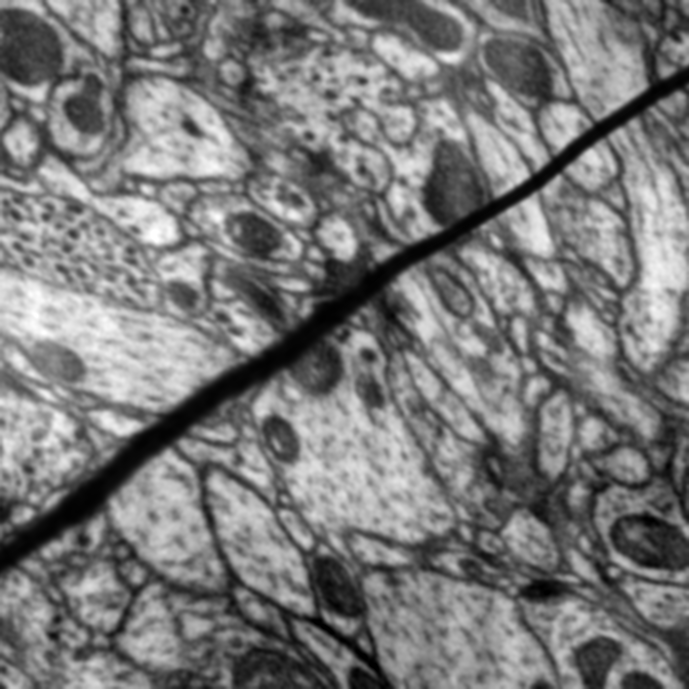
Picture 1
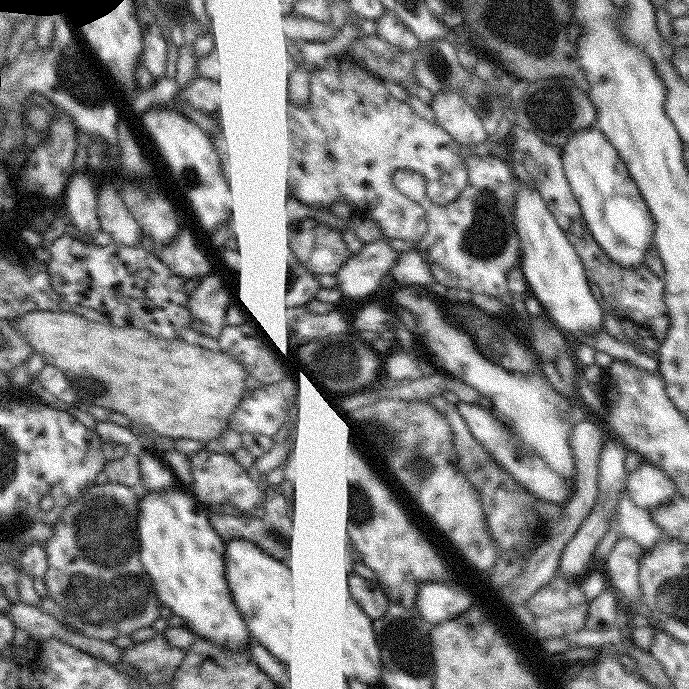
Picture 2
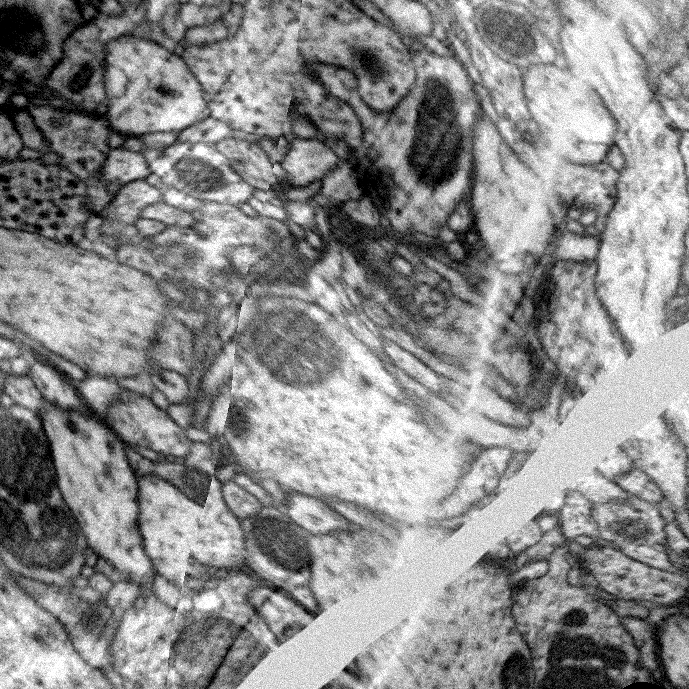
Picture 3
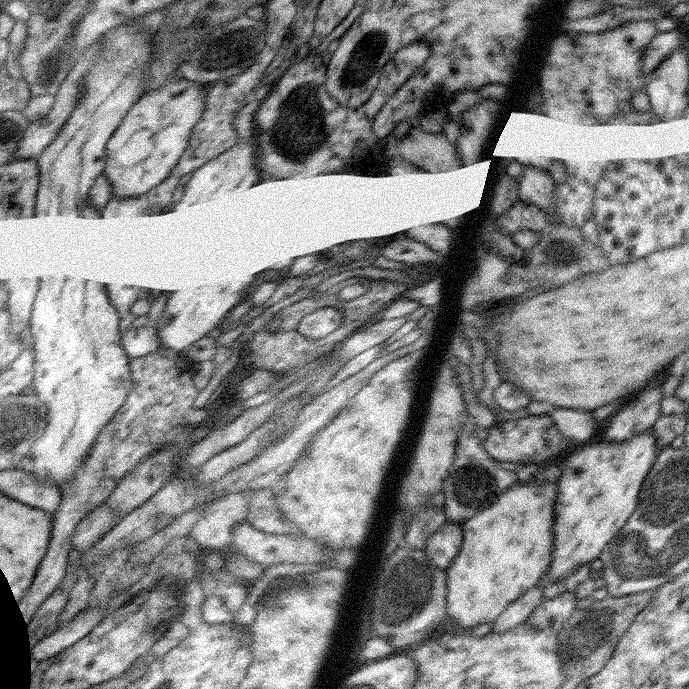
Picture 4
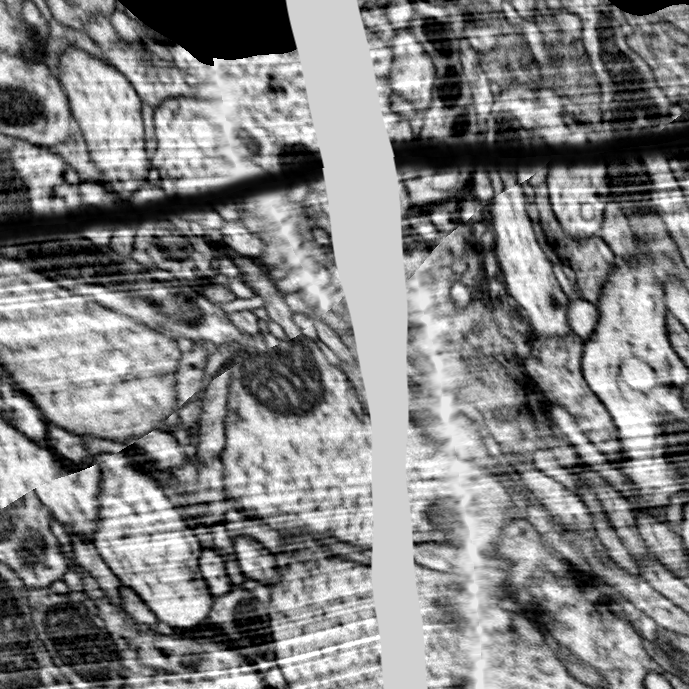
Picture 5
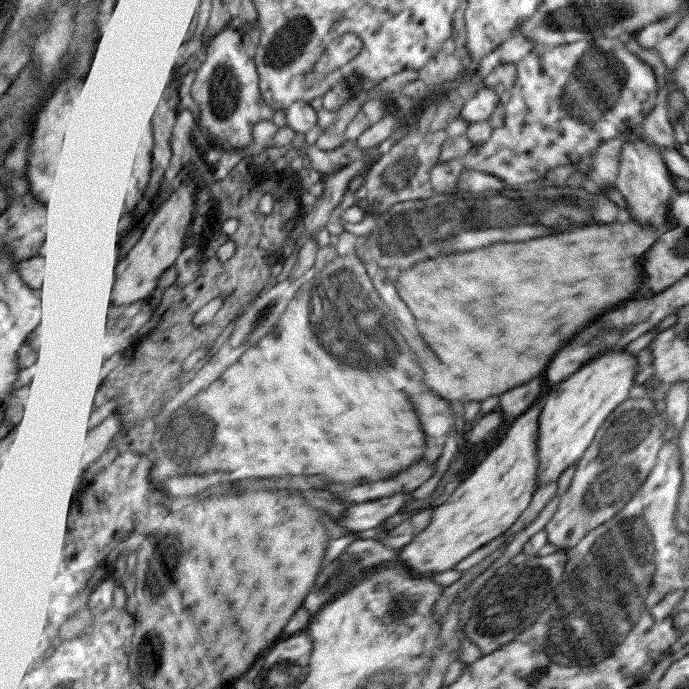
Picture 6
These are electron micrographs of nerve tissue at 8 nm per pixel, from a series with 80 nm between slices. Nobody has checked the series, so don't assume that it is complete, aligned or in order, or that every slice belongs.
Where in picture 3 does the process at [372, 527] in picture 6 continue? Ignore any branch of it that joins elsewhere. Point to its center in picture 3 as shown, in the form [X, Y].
[312, 514]

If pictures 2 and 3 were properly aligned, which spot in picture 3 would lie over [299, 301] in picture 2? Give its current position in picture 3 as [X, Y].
[229, 203]

